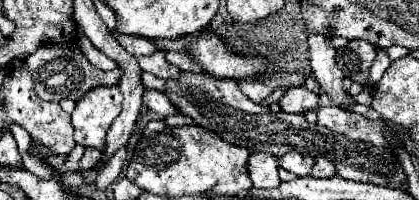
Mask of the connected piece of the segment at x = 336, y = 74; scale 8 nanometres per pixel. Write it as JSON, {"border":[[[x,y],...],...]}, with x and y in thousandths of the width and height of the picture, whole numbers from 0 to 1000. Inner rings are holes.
{"border":[[[737,180],[737,290],[766,450],[800,530],[828,550],[842,520],[842,490],[819,440],[823,380],[800,330],[800,240],[785,220],[780,180]]]}

